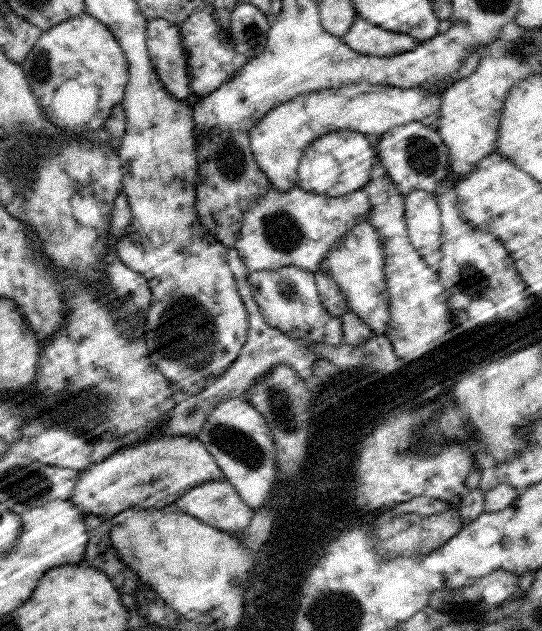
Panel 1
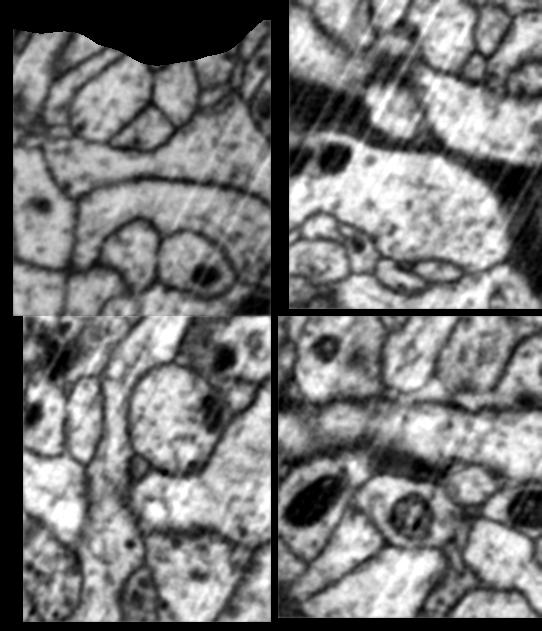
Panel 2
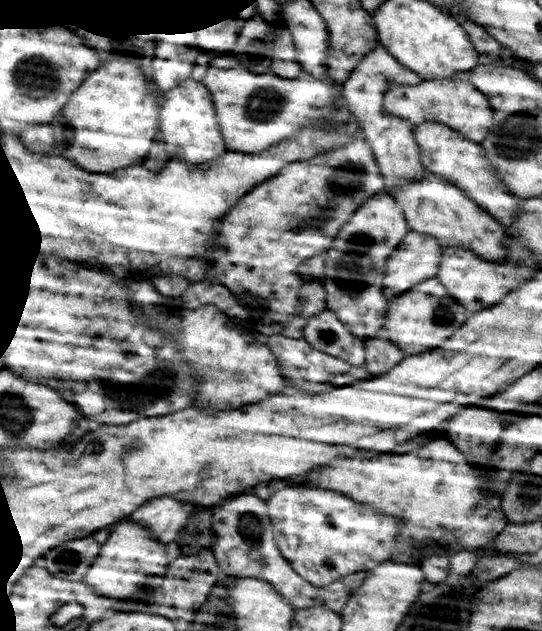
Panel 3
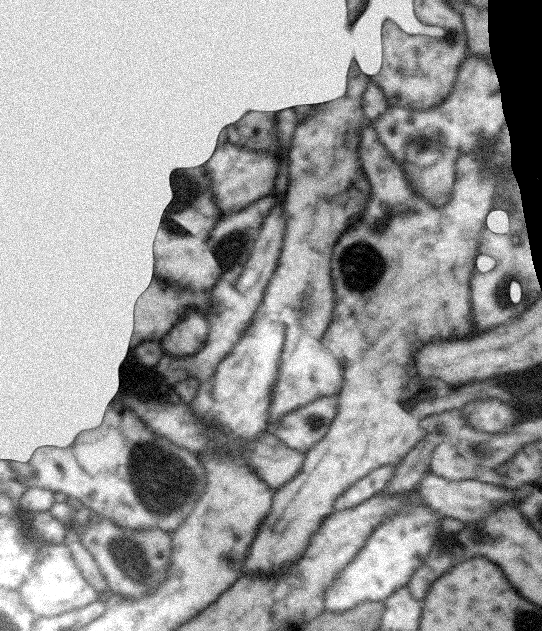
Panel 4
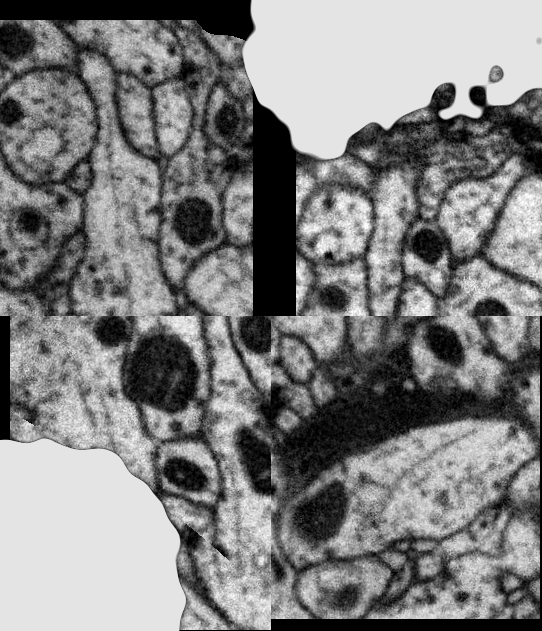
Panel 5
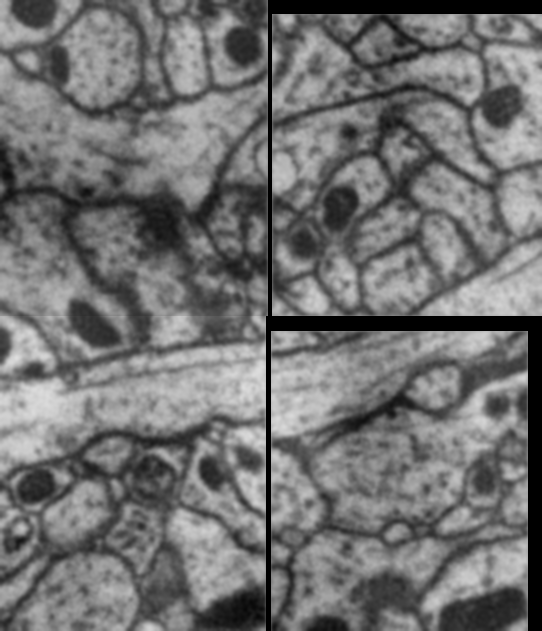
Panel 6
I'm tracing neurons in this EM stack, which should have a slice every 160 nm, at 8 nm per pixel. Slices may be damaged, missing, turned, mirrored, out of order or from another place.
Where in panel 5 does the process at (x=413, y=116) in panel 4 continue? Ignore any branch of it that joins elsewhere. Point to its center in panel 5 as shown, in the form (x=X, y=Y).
(x=27, y=223)

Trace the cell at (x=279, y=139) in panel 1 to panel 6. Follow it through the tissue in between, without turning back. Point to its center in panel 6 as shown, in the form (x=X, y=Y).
(x=320, y=140)

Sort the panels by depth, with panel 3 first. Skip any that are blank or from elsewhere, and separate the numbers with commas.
3, 6, 2, 1, 5, 4

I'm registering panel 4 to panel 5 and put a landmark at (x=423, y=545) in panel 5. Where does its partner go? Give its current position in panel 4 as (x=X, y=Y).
(x=43, y=494)

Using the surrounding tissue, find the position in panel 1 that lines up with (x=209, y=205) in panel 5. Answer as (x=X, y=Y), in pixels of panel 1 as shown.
(x=240, y=140)

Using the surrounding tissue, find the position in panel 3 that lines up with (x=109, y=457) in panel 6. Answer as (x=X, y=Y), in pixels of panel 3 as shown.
(x=137, y=524)

